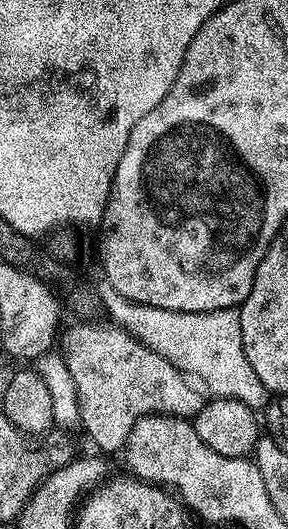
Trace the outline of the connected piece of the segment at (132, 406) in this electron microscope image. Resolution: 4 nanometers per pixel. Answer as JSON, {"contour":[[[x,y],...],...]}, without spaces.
{"contour":[[[75,324],[75,327],[69,329],[65,336],[62,335],[59,346],[62,346],[61,355],[67,364],[68,371],[71,373],[71,378],[75,382],[77,395],[79,396],[79,410],[80,410],[80,420],[82,431],[86,431],[88,436],[103,450],[107,452],[117,453],[124,447],[127,436],[130,434],[131,428],[142,418],[143,415],[147,414],[169,414],[173,417],[190,419],[202,409],[205,403],[204,395],[203,397],[188,383],[190,382],[186,375],[184,375],[176,366],[171,364],[170,361],[163,356],[159,356],[158,353],[155,353],[153,350],[147,348],[143,343],[140,342],[140,339],[134,337],[126,330],[122,330],[117,326],[110,326],[111,328],[101,328],[102,325],[99,324]]]}

